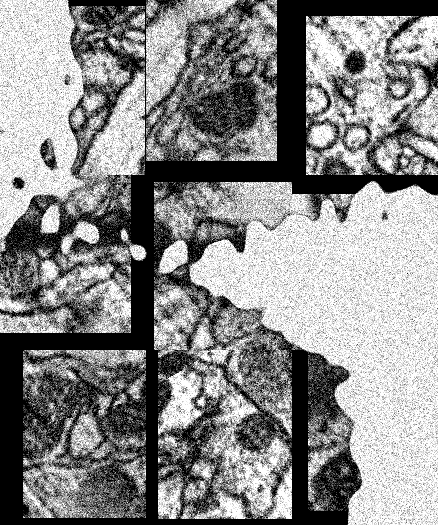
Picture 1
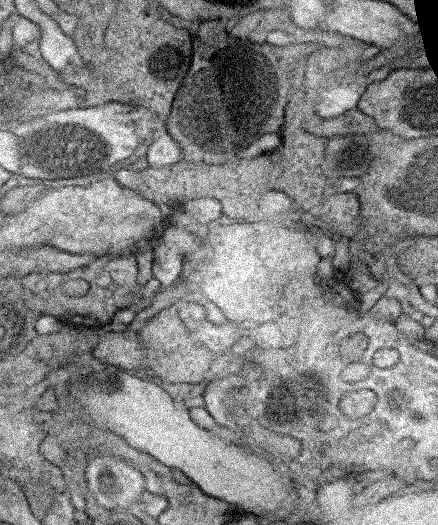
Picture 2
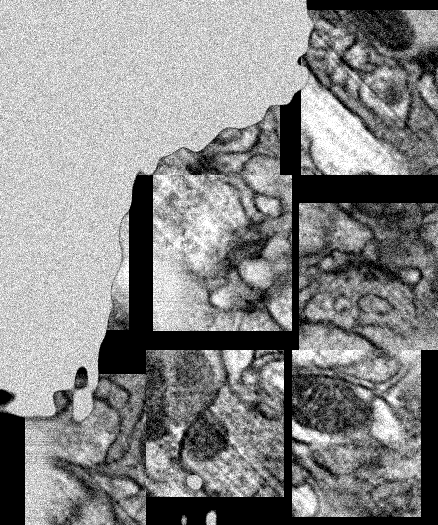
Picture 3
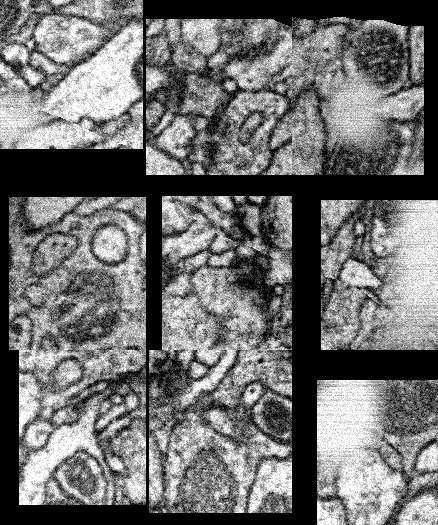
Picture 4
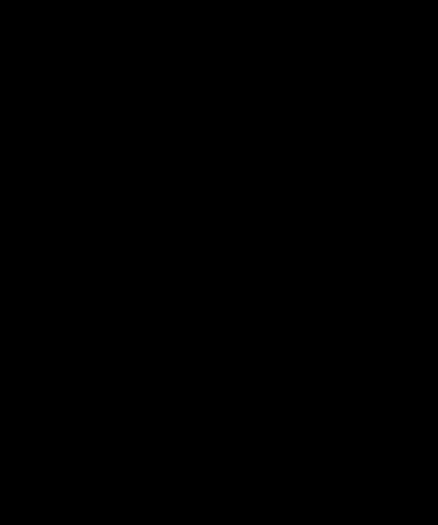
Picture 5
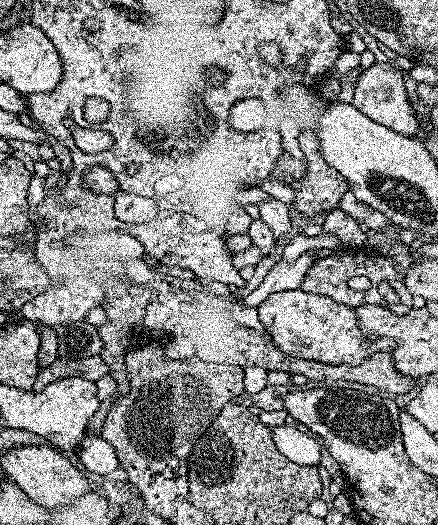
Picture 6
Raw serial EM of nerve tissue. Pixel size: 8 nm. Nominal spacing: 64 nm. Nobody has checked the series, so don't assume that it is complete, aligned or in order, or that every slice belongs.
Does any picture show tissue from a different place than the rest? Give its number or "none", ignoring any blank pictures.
none

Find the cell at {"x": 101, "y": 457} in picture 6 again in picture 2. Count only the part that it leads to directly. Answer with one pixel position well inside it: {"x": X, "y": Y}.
{"x": 281, "y": 39}

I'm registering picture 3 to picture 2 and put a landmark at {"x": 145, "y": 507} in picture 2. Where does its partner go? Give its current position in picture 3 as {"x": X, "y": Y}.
{"x": 363, "y": 56}

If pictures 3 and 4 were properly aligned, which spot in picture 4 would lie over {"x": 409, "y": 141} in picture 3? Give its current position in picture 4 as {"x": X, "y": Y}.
{"x": 110, "y": 23}

